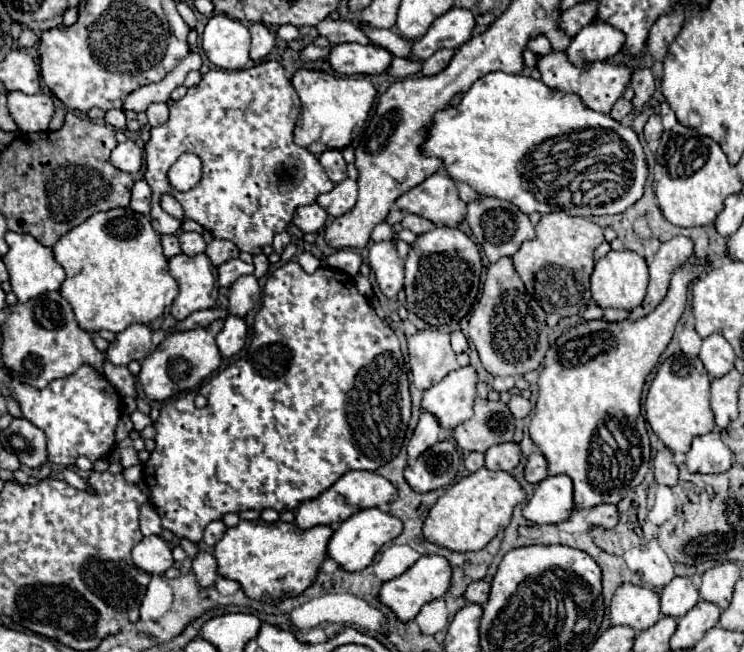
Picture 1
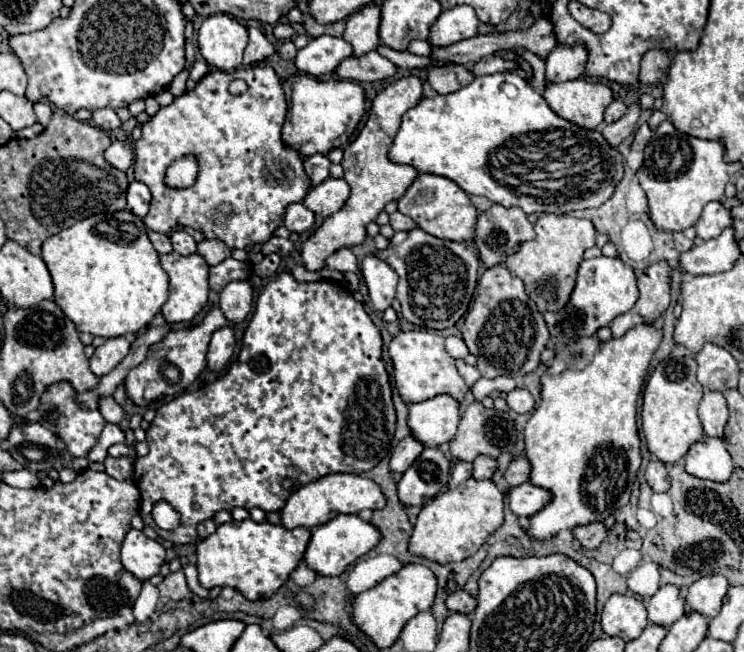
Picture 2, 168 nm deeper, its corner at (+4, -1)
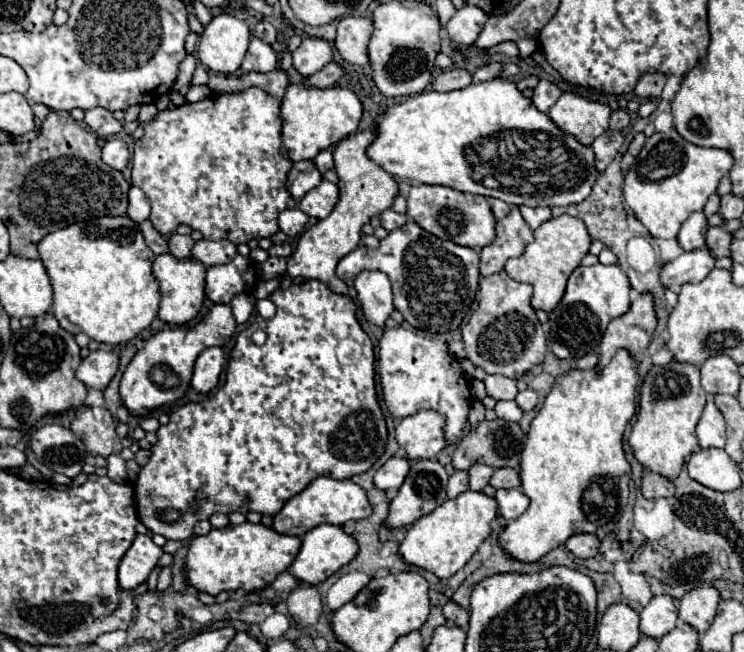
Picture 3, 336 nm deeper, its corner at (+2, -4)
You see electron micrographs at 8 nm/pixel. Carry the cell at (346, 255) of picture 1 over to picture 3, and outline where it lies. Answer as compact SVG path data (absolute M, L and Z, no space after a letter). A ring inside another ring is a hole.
M409 220L405 228L389 232L379 248L371 250L357 246L337 264L337 276L343 282L353 280L363 270L381 270L389 276L395 294L395 308L413 328L433 334L449 332L461 324L475 300L479 284L479 250L441 240Z

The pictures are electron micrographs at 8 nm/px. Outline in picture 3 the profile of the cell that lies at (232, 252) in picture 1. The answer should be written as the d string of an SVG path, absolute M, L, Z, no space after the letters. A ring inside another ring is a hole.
M199 240L193 246L191 256L195 260L199 260L201 264L209 266L217 266L217 264L227 264L229 260L233 260L233 256L237 254L237 246L229 240L219 240L219 242L211 242L211 240Z

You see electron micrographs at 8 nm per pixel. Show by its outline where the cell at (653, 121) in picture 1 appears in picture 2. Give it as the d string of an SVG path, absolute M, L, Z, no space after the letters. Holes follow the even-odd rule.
M643 123L637 133L635 133L635 141L633 141L633 149L645 149L645 145L649 143L651 139L651 129L647 123Z

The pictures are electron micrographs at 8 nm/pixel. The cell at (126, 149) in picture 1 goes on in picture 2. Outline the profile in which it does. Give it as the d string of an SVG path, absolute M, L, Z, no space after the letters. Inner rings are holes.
M113 141L107 151L105 151L105 159L121 169L121 171L127 171L131 165L133 165L133 149L129 143L123 143L123 141Z

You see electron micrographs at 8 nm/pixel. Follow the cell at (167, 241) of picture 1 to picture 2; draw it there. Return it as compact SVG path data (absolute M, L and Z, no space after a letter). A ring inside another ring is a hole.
M149 231L149 239L153 243L153 247L157 249L159 255L165 255L165 253L171 253L173 247L171 247L171 241L167 235L161 235L161 233L155 233L155 231Z

